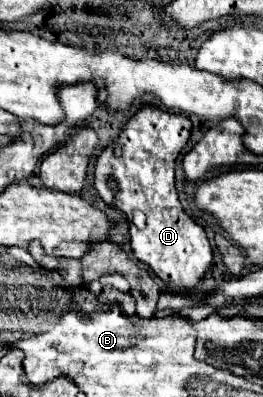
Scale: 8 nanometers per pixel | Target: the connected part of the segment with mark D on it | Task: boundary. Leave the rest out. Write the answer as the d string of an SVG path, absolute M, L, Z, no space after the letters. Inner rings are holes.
M143 106L135 116L131 116L119 132L119 138L115 144L101 150L95 166L95 190L97 194L109 204L111 208L121 210L127 220L131 222L133 210L141 210L145 214L145 228L139 230L137 226L129 224L129 242L131 250L135 252L139 262L145 262L163 282L173 286L185 286L193 288L197 282L205 276L205 272L213 264L213 252L211 244L207 240L207 234L201 226L197 226L181 208L181 202L175 192L175 160L181 152L181 148L187 144L191 136L191 120L187 116L175 116L171 112L163 112L153 106ZM111 182L117 182L117 188L111 188Z

